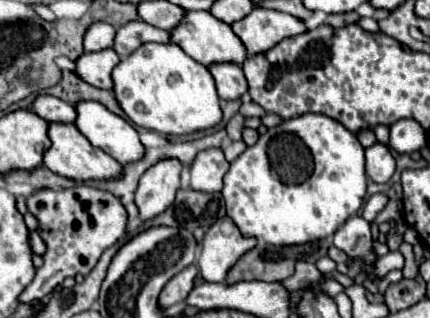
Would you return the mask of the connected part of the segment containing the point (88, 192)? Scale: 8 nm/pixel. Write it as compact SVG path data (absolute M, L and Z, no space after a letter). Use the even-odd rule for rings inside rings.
M76 184L64 190L42 188L40 192L28 198L28 210L40 222L38 232L46 242L46 254L42 256L44 266L36 270L34 280L22 292L20 302L44 298L68 276L86 276L96 266L102 252L126 234L128 226L128 212L120 198L116 198L108 190L100 190L88 184Z

